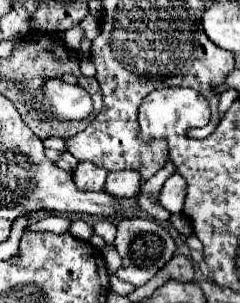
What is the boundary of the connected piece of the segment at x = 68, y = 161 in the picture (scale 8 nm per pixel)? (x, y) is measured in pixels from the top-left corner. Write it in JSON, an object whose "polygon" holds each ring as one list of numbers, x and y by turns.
{"polygon":[[62,149,62,153,60,153,60,159,54,163,56,167,62,167,64,171,74,171,76,169,76,165,78,165,78,161,66,151,66,149]]}

